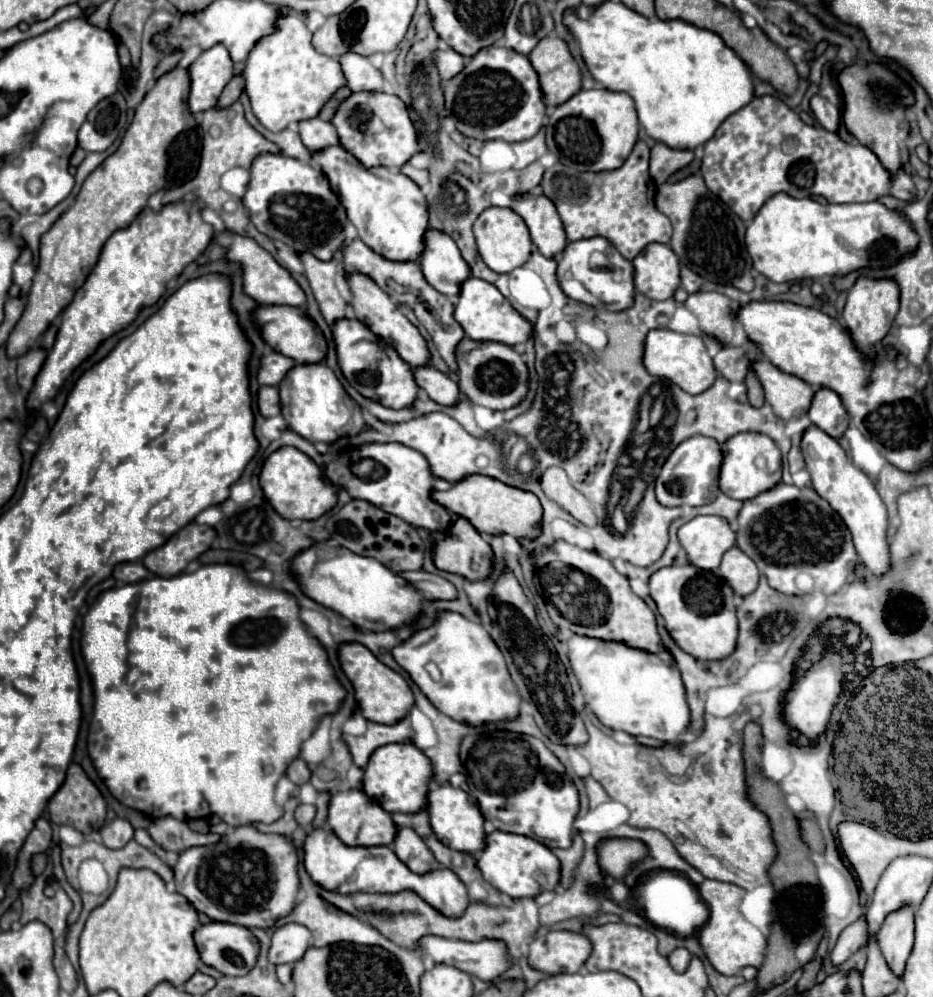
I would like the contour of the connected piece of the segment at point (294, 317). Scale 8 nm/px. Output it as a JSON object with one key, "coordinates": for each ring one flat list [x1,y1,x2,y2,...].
{"coordinates":[[260,306,256,310,256,322,262,330,262,338,280,354,292,358,296,364,316,364,326,358,328,344,324,334,318,332,318,326,302,308,294,306]]}

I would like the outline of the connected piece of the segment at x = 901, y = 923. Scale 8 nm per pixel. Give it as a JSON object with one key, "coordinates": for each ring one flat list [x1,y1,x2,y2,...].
{"coordinates":[[914,906,890,912,878,932,878,942,892,972,902,976,914,944]]}

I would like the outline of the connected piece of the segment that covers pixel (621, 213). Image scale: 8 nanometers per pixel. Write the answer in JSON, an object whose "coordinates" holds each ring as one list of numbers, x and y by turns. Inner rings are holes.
{"coordinates":[[638,140,632,154,618,170,578,172,558,162,544,172,540,184,542,192,554,202,570,242,602,236,608,238,628,260,636,258,652,242,670,242,670,220,654,206,656,184,648,174,648,156,648,144]]}

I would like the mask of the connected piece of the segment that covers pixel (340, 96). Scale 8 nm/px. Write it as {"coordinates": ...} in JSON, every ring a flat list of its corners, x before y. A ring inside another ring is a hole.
{"coordinates":[[342,88,342,90,340,90,340,92,338,92,338,94,328,102,328,104,324,104,324,108,322,108,322,112,320,112,320,118,330,122,330,120,334,118,334,114,336,114,336,108,338,108,338,106,340,106,340,104,350,96,350,94,352,94,352,92,350,92,348,88]]}

